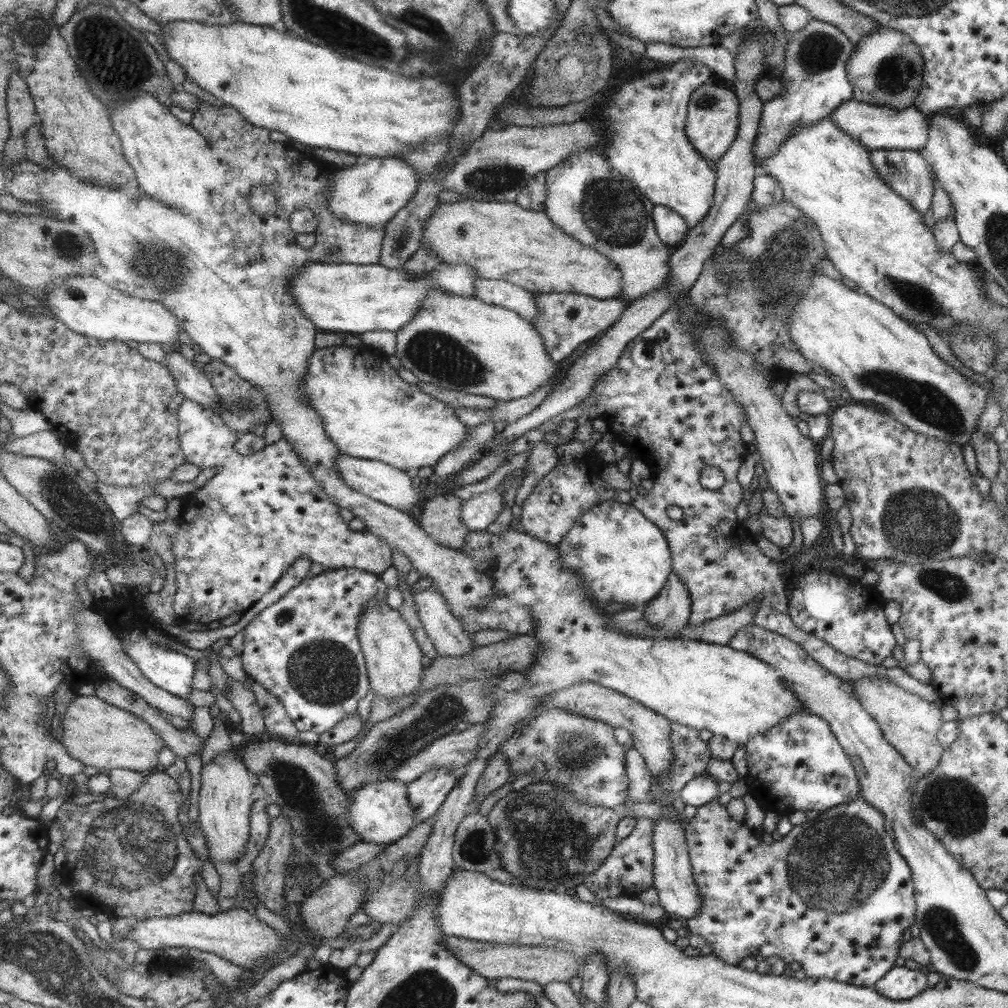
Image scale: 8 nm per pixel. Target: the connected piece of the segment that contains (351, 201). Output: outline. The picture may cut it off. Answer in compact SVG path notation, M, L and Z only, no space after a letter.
M373 157L337 171L326 203L341 220L386 228L389 221L412 201L419 185L416 170L407 161L397 157Z

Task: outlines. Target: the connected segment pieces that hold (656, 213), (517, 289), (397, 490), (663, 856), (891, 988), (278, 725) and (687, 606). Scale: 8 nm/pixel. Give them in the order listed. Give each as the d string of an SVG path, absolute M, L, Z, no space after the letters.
M656 205L652 208L657 236L670 248L674 249L683 242L689 226L673 209Z
M477 277L475 294L479 300L493 306L513 309L517 314L533 322L538 313L535 293L506 280L489 280Z
M341 453L339 460L337 460L337 471L339 471L341 479L353 490L357 490L361 494L390 507L401 509L410 515L413 514L413 510L417 508L417 504L419 504L419 500L421 499L421 491L417 492L415 486L413 486L413 480L411 479L413 473L401 471L392 465L385 464L385 462L357 459Z
M659 818L654 820L653 836L651 836L653 848L652 858L652 887L658 896L661 908L679 919L693 916L700 907L699 889L693 881L691 861L688 857L687 842L684 841L682 821L671 818Z
M898 964L875 984L875 989L891 1000L912 999L927 989L925 974L921 974L921 969L907 970L907 967Z
M247 674L247 684L254 690L262 708L269 736L291 742L297 741L297 734L300 730L281 699L259 684L253 675Z
M673 571L653 600L642 608L644 619L656 628L653 639L680 638L680 628L688 623L692 606L690 592Z

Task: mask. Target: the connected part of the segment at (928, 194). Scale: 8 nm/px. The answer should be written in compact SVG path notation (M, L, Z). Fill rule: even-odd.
M881 149L868 151L868 159L871 160L872 167L877 176L893 189L897 196L903 197L916 209L917 212L925 214L932 206L932 194L934 191L934 181L931 168L928 166L921 153L915 149L893 150Z

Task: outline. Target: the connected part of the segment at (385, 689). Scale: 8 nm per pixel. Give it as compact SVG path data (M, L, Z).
M371 600L365 606L358 625L372 689L378 695L394 701L417 693L426 669L423 664L424 652L405 617L399 611L389 608L386 602Z

